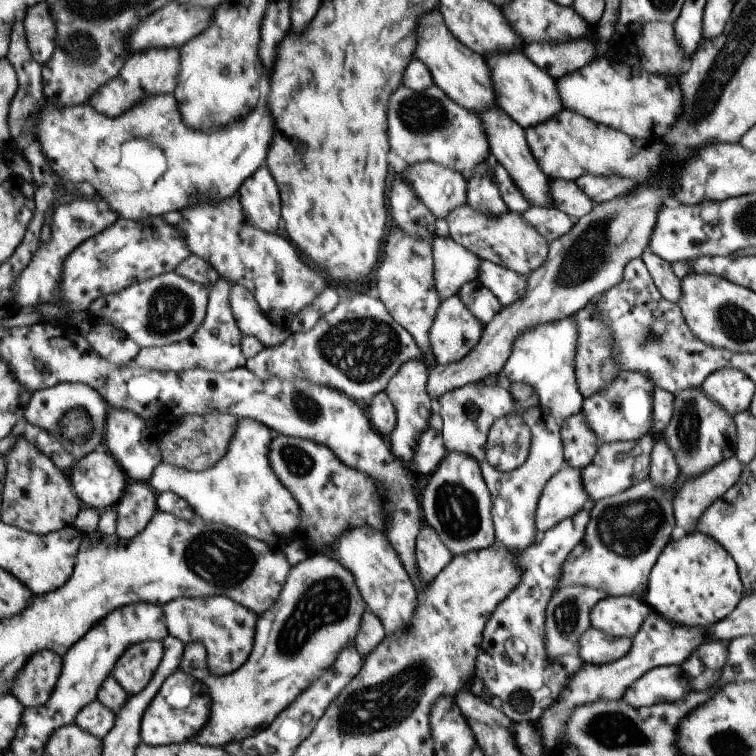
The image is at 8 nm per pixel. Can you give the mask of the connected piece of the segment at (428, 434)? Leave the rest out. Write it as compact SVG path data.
M429 427L427 430L423 430L423 434L417 440L409 469L415 475L427 476L439 466L439 462L446 453L441 432Z

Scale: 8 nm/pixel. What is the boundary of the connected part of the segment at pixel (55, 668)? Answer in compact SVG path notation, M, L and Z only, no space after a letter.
M42 650L23 664L11 683L11 694L23 707L37 708L45 704L61 674L62 657Z

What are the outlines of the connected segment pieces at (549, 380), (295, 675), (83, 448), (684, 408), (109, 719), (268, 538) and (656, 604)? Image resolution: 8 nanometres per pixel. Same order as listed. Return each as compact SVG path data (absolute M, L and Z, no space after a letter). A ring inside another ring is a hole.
M573 318L539 324L535 328L529 328L527 332L521 332L515 338L507 362L501 370L510 383L521 383L533 388L538 398L538 406L543 412L553 416L555 424L558 425L569 416L580 412L584 399L575 382L573 360L576 344L577 324Z
M310 551L301 562L289 568L289 574L283 582L279 598L267 611L257 615L251 652L237 670L225 676L211 674L207 668L203 645L199 642L184 644L178 670L203 682L211 696L209 720L188 742L223 747L229 742L243 740L247 736L252 737L263 728L267 728L267 725L307 686L311 686L315 680L319 680L320 674L331 668L335 657L347 644L354 646L355 636L359 632L359 620L366 610L351 572L347 572L347 568L343 568L339 560L335 560L334 557Z
M57 383L30 393L22 417L29 423L53 434L61 441L61 446L72 453L75 461L97 448L104 442L105 401L94 388L83 383Z
M689 388L674 395L671 420L660 435L673 454L678 474L685 479L692 479L734 455L735 433L732 416L711 402L699 388Z
M97 699L87 703L73 720L77 728L83 732L102 739L114 726L115 713L107 710Z
M237 418L227 452L217 464L205 470L191 471L159 463L147 483L156 494L169 491L183 498L190 510L204 521L225 524L267 544L281 544L296 536L299 504L269 466L267 450L271 440L270 428L264 424Z
M677 534L653 563L642 599L671 624L705 628L731 614L744 594L735 561L722 546L705 534Z

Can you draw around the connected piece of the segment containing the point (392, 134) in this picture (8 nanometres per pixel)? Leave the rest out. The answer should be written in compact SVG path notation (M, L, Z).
M399 84L387 102L387 140L389 151L407 165L432 162L463 175L491 159L479 116L455 104L437 85L415 92Z

